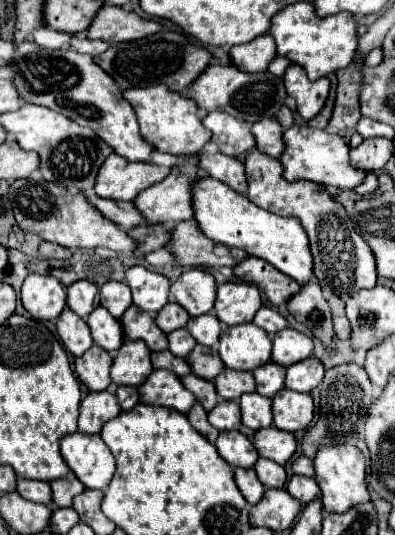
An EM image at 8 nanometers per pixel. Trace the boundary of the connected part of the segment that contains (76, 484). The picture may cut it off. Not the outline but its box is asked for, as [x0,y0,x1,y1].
[51,472,85,508]

